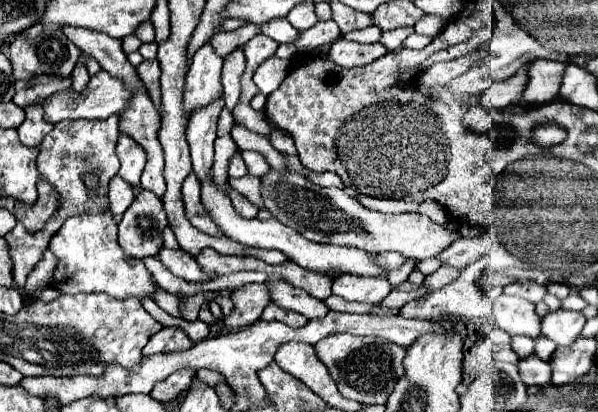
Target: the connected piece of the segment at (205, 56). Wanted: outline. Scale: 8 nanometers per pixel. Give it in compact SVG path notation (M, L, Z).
M205 42L191 58L191 66L185 78L185 110L191 114L199 106L207 106L211 100L223 94L221 90L223 58L215 54L211 42Z

